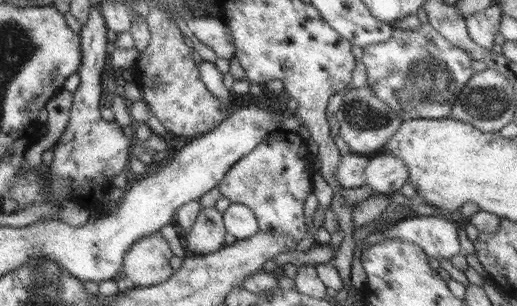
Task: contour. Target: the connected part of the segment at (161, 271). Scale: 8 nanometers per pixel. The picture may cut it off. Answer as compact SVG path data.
M161 231L136 241L124 257L122 277L134 287L152 287L172 277L172 247Z

